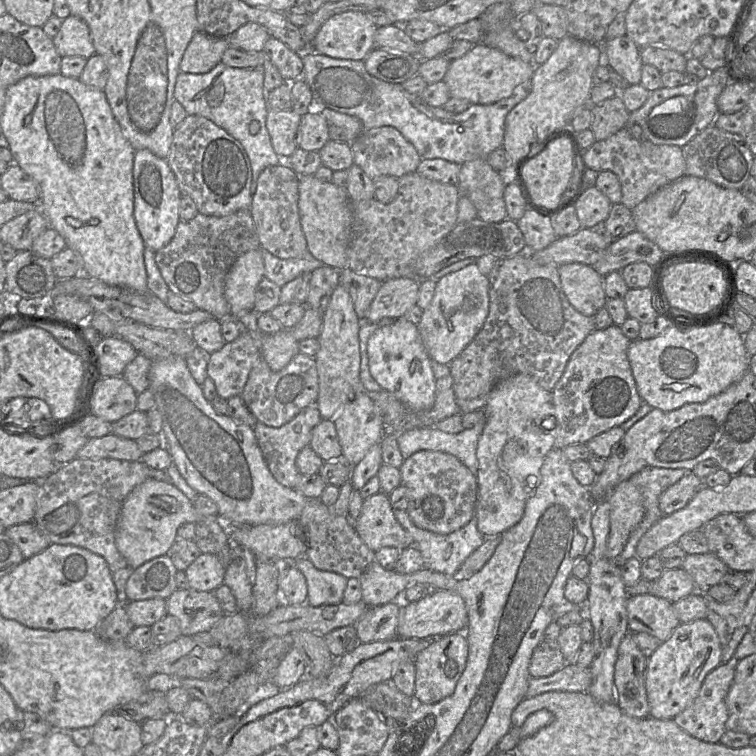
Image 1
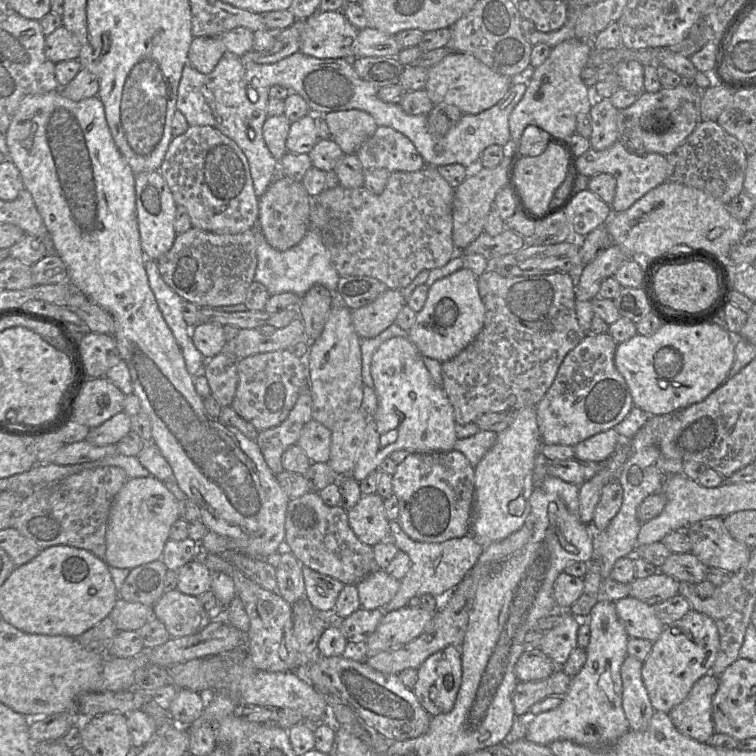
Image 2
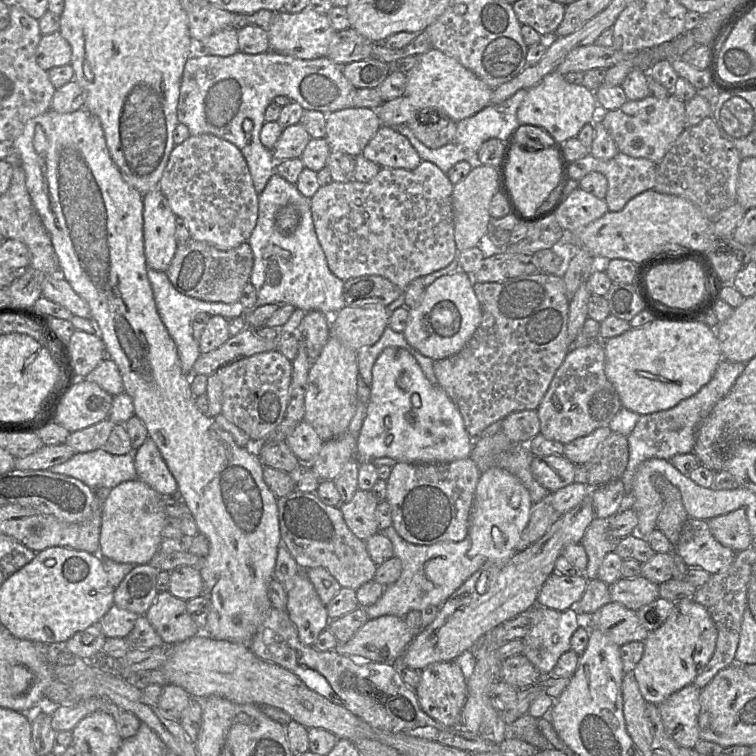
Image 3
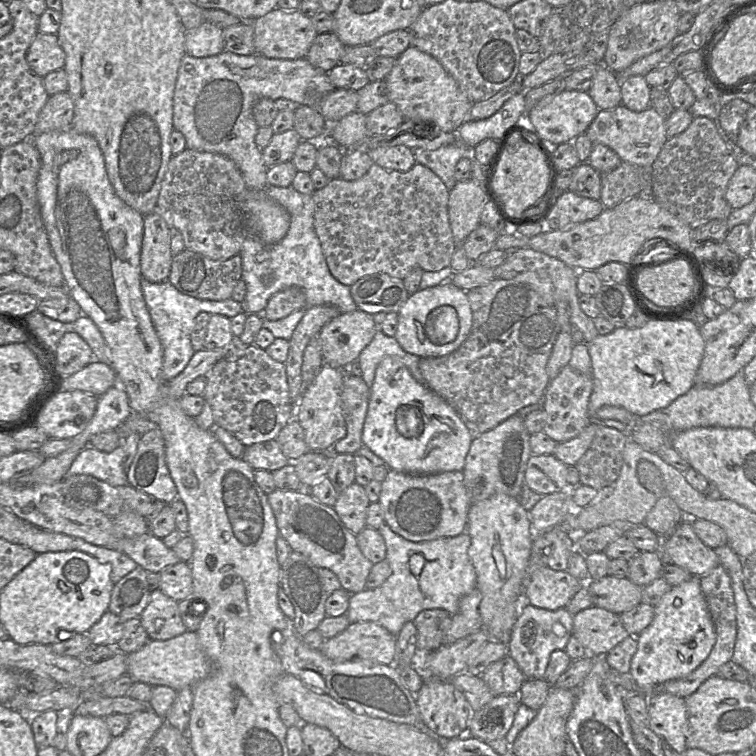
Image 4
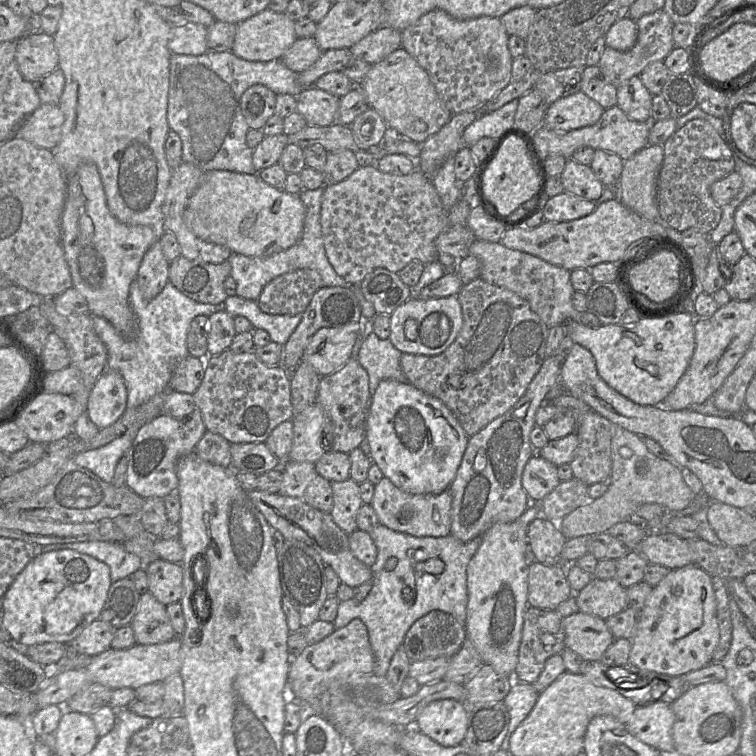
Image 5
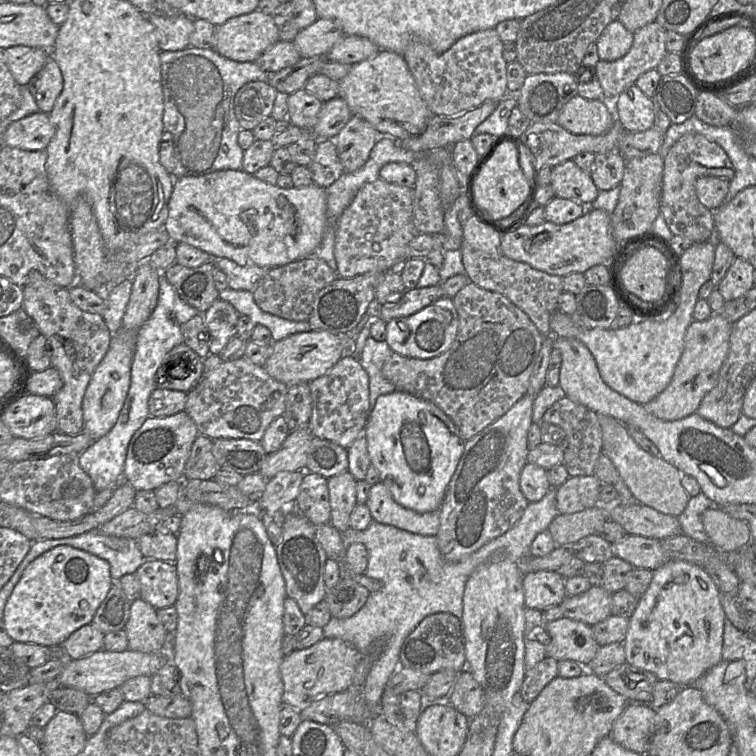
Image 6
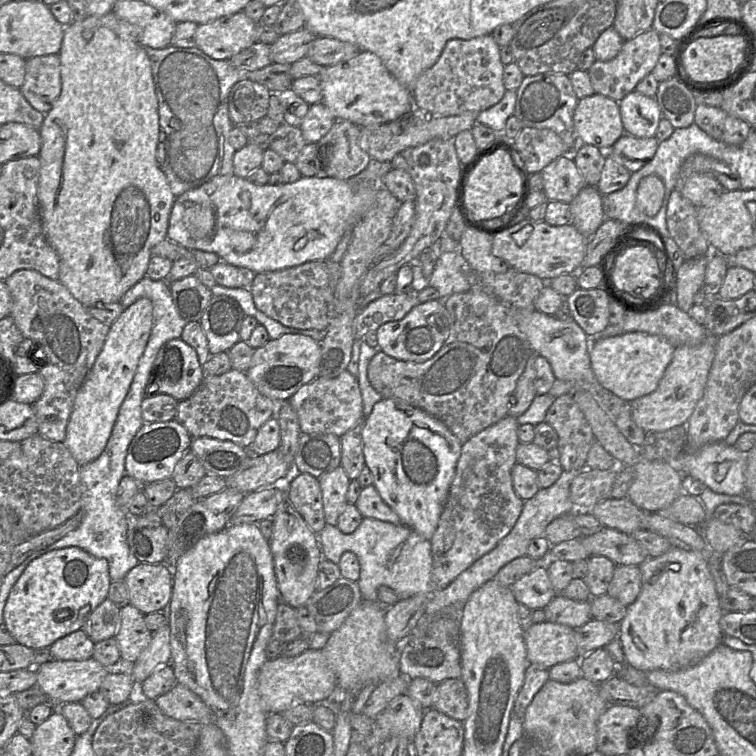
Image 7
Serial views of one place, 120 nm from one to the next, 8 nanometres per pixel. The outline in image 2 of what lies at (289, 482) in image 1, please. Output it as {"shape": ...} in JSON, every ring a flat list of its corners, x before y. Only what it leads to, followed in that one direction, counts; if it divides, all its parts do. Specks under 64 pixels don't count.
{"shape":[[307,383,287,418,278,426,260,431,257,435,256,443,274,475,284,471,281,464,282,454,297,443,302,428,311,420,312,396]]}

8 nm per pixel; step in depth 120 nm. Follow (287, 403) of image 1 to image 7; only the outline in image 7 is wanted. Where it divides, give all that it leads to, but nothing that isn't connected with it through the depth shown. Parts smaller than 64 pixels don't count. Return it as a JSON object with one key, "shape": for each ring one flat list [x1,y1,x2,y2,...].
{"shape":[[230,369,220,375,206,375,197,390,179,401,175,419,193,437,211,437,230,440,248,449,259,428,271,417,277,416,278,401,262,395,245,372]]}

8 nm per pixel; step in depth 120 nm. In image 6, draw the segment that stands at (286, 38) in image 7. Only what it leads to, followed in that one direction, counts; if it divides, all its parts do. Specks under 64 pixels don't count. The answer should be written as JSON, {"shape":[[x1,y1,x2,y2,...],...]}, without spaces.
{"shape":[[318,18,310,26,300,30,292,41,302,58,325,56,346,35,333,20]]}

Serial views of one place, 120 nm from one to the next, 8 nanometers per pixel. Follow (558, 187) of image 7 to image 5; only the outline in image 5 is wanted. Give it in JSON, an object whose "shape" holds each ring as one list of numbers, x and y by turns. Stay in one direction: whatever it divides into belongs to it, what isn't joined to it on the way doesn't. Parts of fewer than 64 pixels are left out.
{"shape":[[567,158,561,180,564,192,587,200,598,201,604,191,604,184,596,177,589,165]]}

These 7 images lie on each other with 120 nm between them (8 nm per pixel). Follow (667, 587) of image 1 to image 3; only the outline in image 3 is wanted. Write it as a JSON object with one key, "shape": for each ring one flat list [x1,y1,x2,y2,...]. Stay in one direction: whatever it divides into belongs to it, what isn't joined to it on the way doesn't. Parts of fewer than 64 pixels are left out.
{"shape":[[642,576,621,577,609,585,609,592,611,602,618,602,626,608,636,611,659,598,659,584]]}

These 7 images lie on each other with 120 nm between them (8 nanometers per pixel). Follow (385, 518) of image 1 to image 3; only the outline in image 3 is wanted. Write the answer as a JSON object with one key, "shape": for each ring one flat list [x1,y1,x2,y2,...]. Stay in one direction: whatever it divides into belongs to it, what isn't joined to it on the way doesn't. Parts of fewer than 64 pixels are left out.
{"shape":[[358,489,349,502,341,502,339,505,348,528,363,541,379,532,377,504,378,501,370,490]]}

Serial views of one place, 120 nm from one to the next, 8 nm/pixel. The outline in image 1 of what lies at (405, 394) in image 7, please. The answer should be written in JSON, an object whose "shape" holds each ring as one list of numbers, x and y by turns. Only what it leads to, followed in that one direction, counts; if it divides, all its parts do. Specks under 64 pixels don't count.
{"shape":[[528,251,497,259,489,279,489,314,471,343,449,364,453,389,460,414,484,409,488,396,501,380,527,374,547,391,552,391,562,377,572,353,595,327,594,317,577,311,568,301,559,275,559,266,537,263]]}

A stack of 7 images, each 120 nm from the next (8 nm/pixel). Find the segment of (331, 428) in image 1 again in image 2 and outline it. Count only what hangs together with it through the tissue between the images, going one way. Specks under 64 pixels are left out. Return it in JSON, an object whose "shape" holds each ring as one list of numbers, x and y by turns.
{"shape":[[311,420,301,430,297,445,312,463,327,463,330,458,331,430]]}

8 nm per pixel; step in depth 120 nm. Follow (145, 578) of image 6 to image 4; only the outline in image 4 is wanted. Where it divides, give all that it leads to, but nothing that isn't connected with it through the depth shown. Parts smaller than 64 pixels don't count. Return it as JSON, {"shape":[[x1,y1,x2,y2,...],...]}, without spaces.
{"shape":[[178,562,160,572,159,590,179,602,193,592,192,570,187,562]]}

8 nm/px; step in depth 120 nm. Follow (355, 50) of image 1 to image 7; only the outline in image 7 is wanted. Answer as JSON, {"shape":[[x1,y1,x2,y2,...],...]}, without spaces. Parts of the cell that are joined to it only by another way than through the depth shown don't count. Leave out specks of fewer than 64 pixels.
{"shape":[[244,12,199,24,196,47,215,60,229,60,258,40,257,23]]}

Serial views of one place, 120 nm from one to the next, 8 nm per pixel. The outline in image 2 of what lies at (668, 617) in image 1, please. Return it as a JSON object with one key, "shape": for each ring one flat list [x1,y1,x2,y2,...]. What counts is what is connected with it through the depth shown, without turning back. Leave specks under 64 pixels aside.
{"shape":[[627,596,614,603,619,620,630,638,655,642,665,625,655,615,652,605]]}

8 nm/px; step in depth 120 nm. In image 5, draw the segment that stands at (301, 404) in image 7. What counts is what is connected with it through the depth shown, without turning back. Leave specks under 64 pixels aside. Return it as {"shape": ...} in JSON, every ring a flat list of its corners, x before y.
{"shape":[[350,358,334,373,321,377,316,402,332,422,332,450,349,454,366,440,366,420,371,402,369,377,357,360]]}

